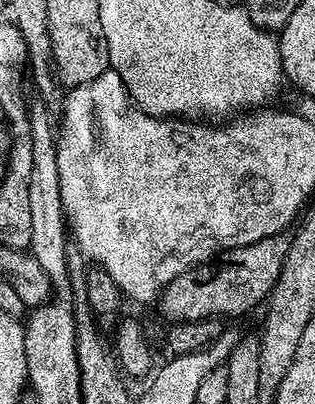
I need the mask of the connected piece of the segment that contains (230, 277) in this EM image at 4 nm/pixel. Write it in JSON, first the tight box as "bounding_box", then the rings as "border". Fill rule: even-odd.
{"bounding_box":[160,235,289,321],"border":[[[289,235],[269,236],[248,246],[227,248],[205,264],[189,268],[167,288],[162,289],[160,305],[162,304],[162,312],[167,316],[167,321],[242,316],[245,312],[252,311],[258,303],[259,307],[276,286],[276,278],[280,278],[280,266],[284,266],[284,258],[288,258],[289,245]]]}

